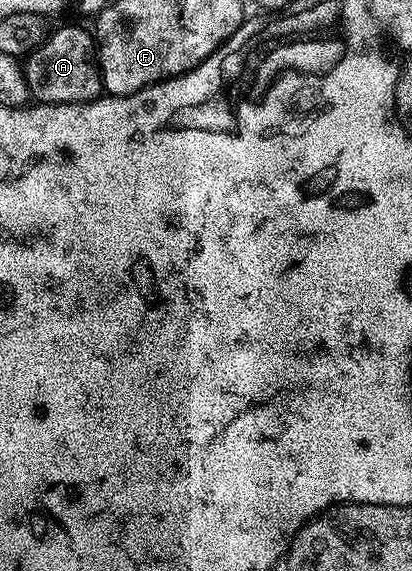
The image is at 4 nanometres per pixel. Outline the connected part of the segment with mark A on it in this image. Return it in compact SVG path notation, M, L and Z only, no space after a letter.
M74 24L67 28L54 28L43 45L25 57L26 81L30 86L31 97L37 103L89 104L103 95L96 40L87 29L86 32Z

